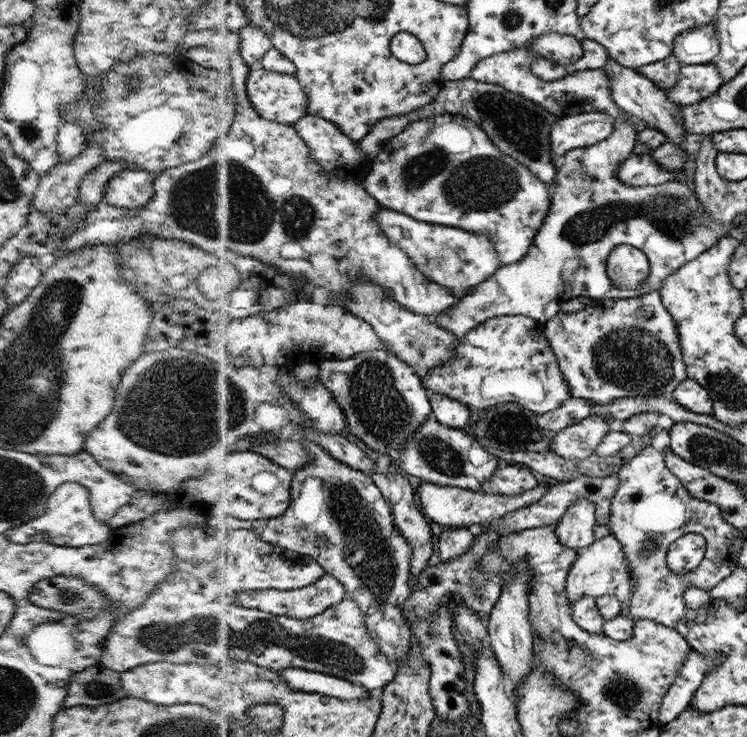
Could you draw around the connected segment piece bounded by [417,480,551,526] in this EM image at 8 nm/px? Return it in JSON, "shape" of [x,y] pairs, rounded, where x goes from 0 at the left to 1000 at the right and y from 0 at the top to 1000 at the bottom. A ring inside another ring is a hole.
{"shape":[[[565,651],[560,657],[558,668],[562,670],[566,695],[578,708],[585,708],[592,714],[628,714],[631,711],[647,714],[667,708],[687,693],[695,692],[696,688],[720,681],[736,662],[736,657],[720,655],[718,661],[693,672],[669,672],[609,659],[592,659]]]}

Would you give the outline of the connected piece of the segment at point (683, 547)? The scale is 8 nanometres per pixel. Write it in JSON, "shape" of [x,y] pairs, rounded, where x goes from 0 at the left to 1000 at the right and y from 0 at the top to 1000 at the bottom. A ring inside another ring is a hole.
{"shape":[[[922,723],[897,738],[894,767],[902,777],[918,780],[944,758],[945,734],[938,725]]]}

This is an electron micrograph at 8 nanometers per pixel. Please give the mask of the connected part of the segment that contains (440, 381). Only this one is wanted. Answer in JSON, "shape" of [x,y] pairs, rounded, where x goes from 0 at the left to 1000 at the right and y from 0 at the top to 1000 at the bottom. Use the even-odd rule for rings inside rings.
{"shape":[[[697,427],[653,433],[644,442],[635,444],[621,455],[618,467],[612,472],[610,486],[593,499],[578,502],[576,509],[566,510],[566,516],[574,528],[610,539],[622,545],[631,556],[641,558],[653,556],[669,547],[693,547],[724,563],[751,552],[756,543],[767,537],[766,524],[752,507],[739,467],[730,456],[730,438]]]}

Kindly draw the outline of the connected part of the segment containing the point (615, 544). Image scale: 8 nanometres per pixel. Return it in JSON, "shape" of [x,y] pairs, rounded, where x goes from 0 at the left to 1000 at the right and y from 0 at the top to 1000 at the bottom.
{"shape":[[[817,725],[787,739],[776,754],[763,769],[760,782],[760,795],[758,803],[762,805],[763,820],[778,813],[780,809],[823,809],[835,822],[837,828],[843,822],[843,811],[849,802],[849,787],[842,773],[841,758],[838,758],[837,744],[831,734]]]}

